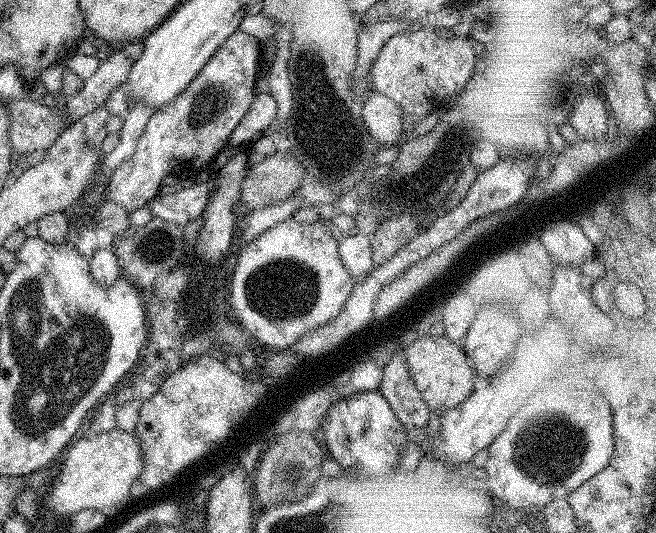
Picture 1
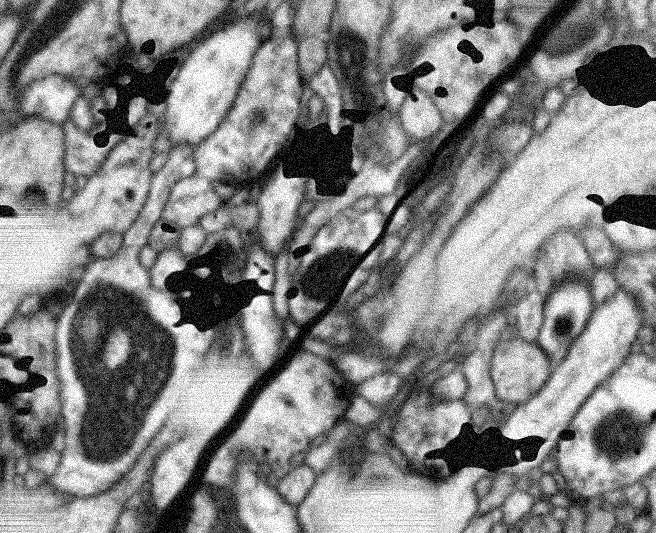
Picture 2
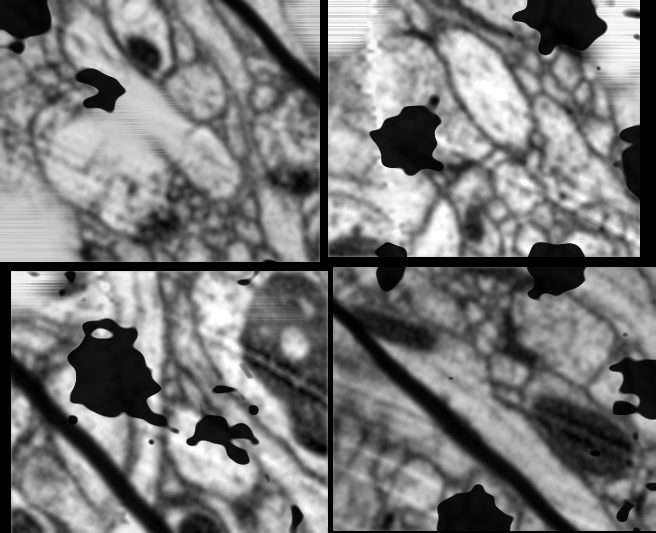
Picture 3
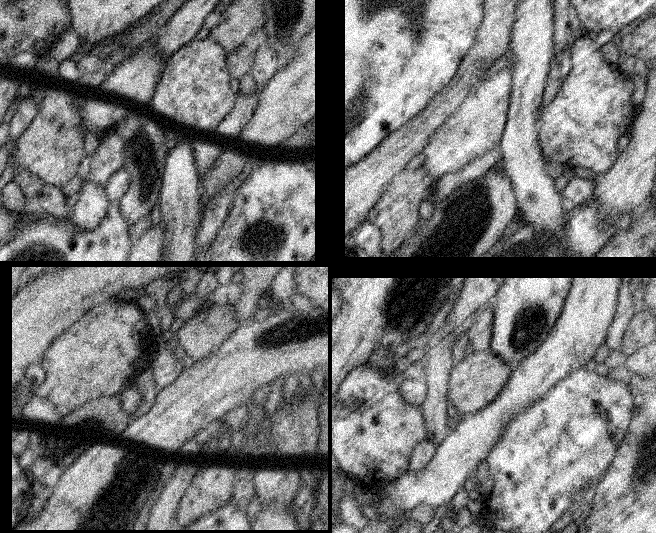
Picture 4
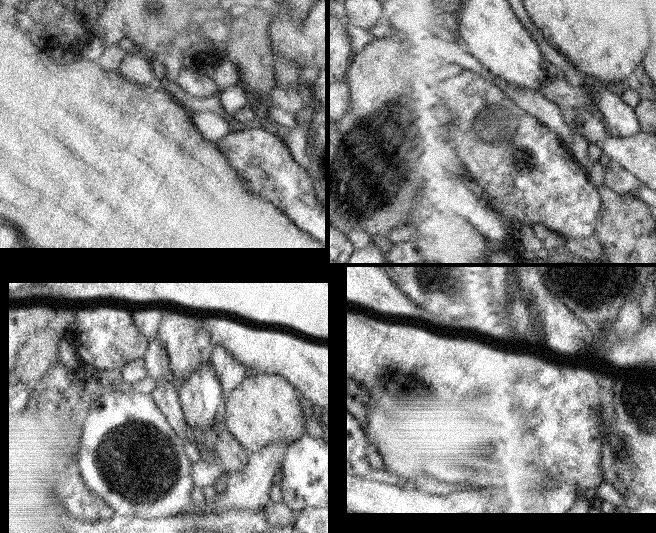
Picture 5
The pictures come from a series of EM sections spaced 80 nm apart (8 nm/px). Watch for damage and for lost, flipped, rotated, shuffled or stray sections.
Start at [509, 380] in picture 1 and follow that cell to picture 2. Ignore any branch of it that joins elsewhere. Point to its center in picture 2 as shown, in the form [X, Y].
[533, 429]

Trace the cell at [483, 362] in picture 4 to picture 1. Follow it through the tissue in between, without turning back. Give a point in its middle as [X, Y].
[440, 370]

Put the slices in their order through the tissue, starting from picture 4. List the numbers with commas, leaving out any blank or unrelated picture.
4, 3, 2, 1, 5

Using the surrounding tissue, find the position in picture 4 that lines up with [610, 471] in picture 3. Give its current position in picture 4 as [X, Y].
[54, 451]

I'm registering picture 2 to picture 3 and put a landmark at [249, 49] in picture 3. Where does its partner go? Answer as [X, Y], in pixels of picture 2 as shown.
[468, 330]

